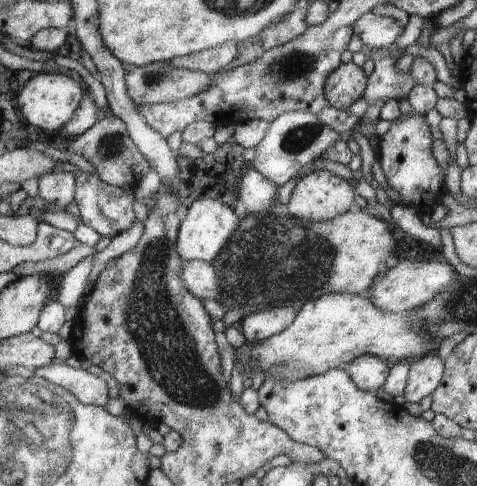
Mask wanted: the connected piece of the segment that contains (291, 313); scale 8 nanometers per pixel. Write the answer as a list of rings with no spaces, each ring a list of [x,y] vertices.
[[[271,306],[269,309],[253,312],[242,318],[238,326],[246,341],[263,341],[288,328],[296,313],[297,310],[292,307]]]

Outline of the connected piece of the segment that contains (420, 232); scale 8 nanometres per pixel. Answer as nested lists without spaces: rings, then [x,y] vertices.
[[[396,205],[391,211],[393,221],[403,234],[409,234],[414,239],[420,238],[434,249],[440,248],[441,235],[437,228],[423,224],[421,217],[414,214],[414,208]]]

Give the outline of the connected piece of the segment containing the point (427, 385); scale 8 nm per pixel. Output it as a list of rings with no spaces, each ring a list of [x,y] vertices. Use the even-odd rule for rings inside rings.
[[[428,352],[423,357],[412,358],[402,395],[408,402],[419,403],[424,396],[435,392],[443,380],[444,373],[444,362],[436,356],[436,352]]]

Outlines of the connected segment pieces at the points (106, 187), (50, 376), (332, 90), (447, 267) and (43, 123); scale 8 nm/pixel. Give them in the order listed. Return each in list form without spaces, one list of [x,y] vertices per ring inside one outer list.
[[[80,169],[74,176],[76,188],[73,199],[79,206],[79,217],[84,225],[91,226],[101,237],[115,237],[135,225],[137,219],[132,209],[132,200],[135,198],[130,196],[123,187],[105,183],[98,174],[88,174]]]
[[[53,364],[35,369],[34,376],[71,391],[81,404],[106,407],[110,399],[106,381],[85,368],[73,368],[64,364]]]
[[[344,63],[327,78],[326,97],[333,107],[343,111],[362,98],[367,88],[366,74],[353,63]]]
[[[400,258],[396,266],[388,268],[383,276],[375,278],[369,298],[381,311],[406,314],[425,302],[431,301],[435,294],[446,289],[455,280],[456,274],[456,270],[450,263],[434,260],[412,262],[412,260]]]
[[[59,72],[41,73],[30,78],[16,96],[14,104],[22,112],[22,122],[32,124],[36,129],[40,128],[48,134],[56,134],[78,112],[84,95],[84,88],[80,88],[78,81],[74,82],[71,76]]]

